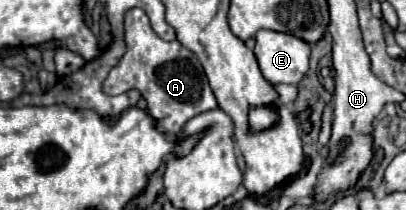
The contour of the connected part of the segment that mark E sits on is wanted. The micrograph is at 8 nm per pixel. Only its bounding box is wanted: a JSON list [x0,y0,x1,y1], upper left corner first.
[254,31,310,85]

